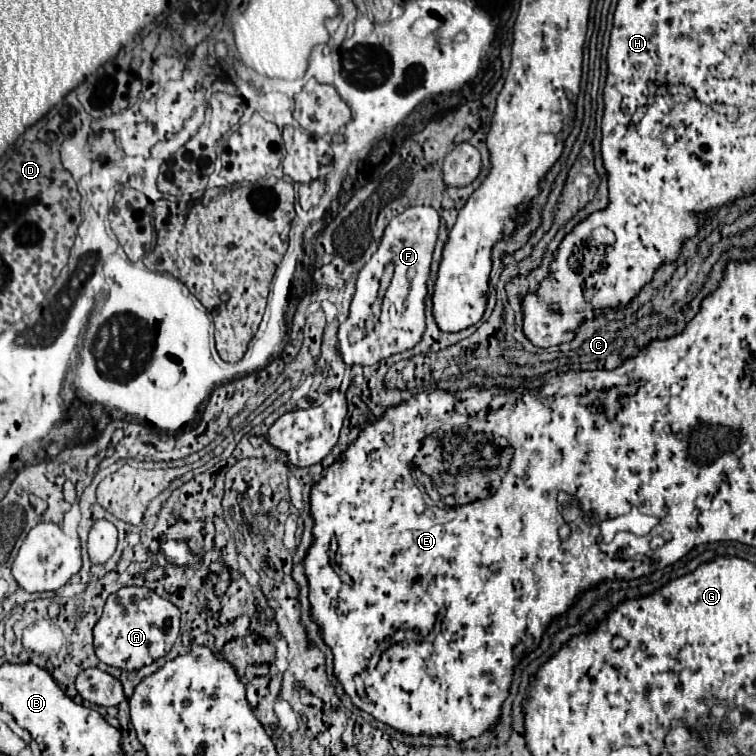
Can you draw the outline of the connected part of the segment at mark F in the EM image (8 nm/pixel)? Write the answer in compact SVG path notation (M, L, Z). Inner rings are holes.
M407 207L391 219L379 249L357 277L351 311L339 327L339 353L347 365L375 365L395 353L413 349L425 333L425 297L437 243L437 211ZM381 281L389 285L383 287Z

